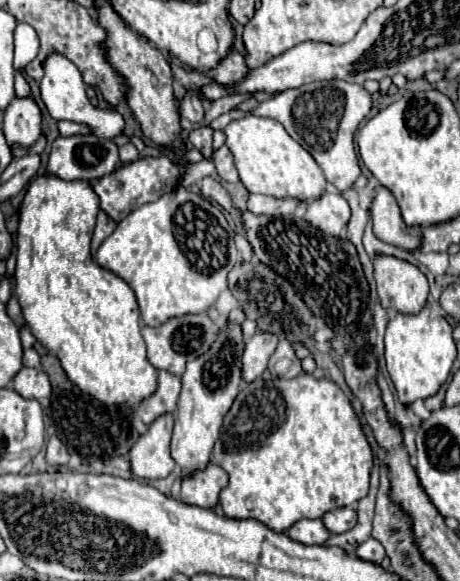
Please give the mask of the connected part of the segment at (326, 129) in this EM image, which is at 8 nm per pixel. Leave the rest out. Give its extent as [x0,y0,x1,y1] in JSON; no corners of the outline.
[251,80,371,192]

